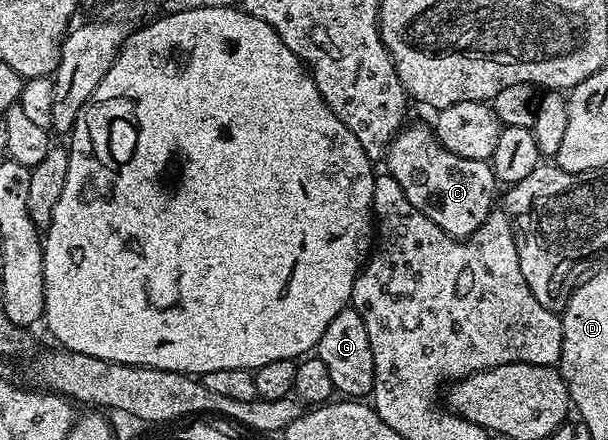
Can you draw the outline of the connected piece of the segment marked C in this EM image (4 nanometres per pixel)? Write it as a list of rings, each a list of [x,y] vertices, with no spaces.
[[[411,125],[400,129],[399,134],[391,140],[391,146],[385,154],[385,169],[393,179],[405,191],[405,199],[417,207],[417,211],[424,213],[441,231],[445,231],[450,237],[466,239],[472,237],[480,229],[488,217],[491,216],[495,205],[495,187],[497,180],[490,160],[478,161],[477,159],[465,159],[461,155],[453,155],[453,151],[446,149],[435,136],[434,128],[423,125]]]

